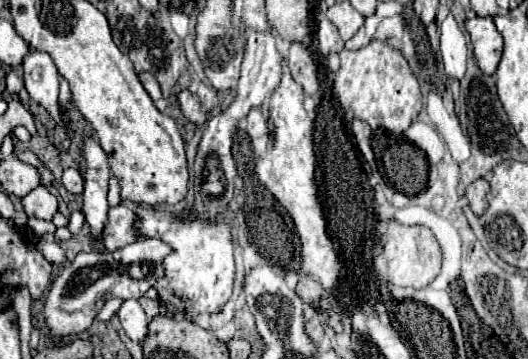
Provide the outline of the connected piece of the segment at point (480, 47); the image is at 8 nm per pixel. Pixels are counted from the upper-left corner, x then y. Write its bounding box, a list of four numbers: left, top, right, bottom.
[466,18,502,76]

